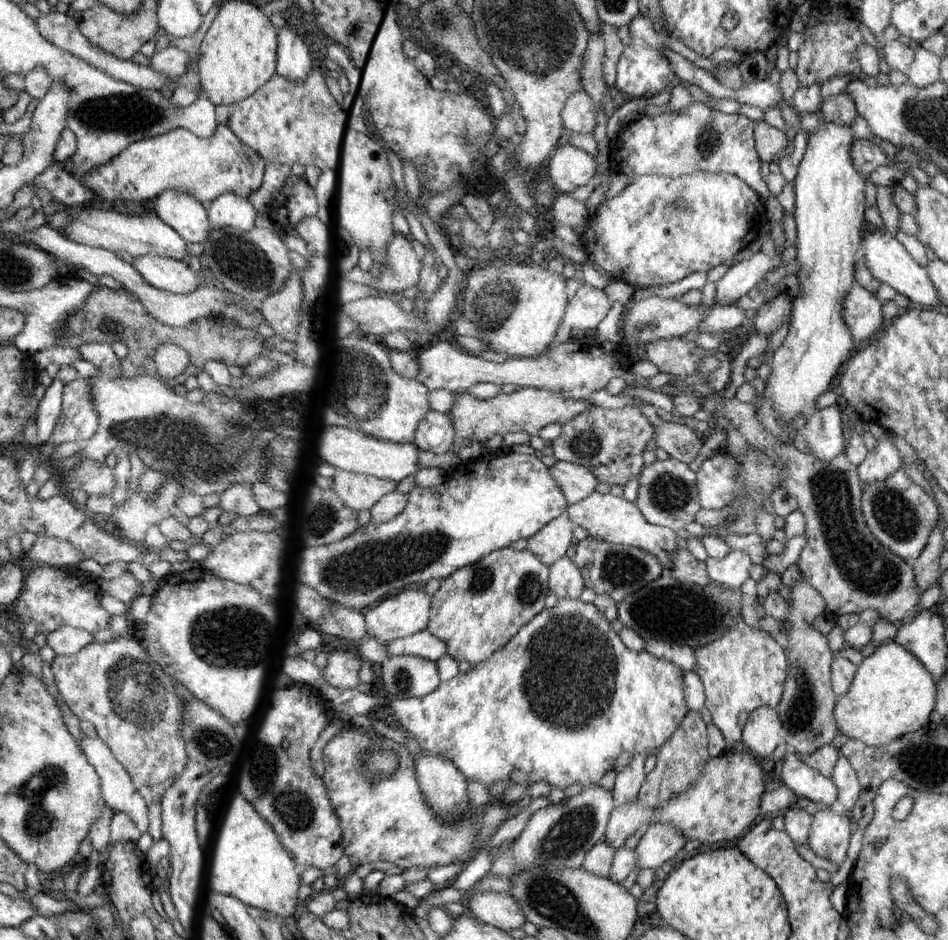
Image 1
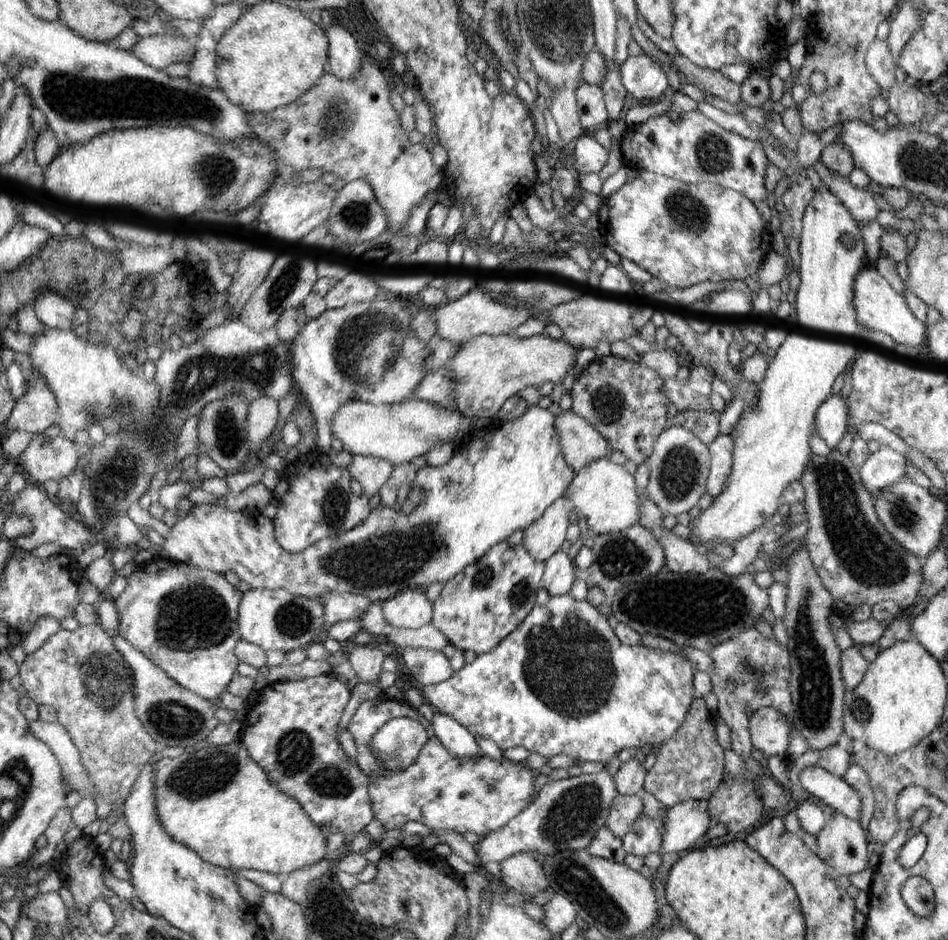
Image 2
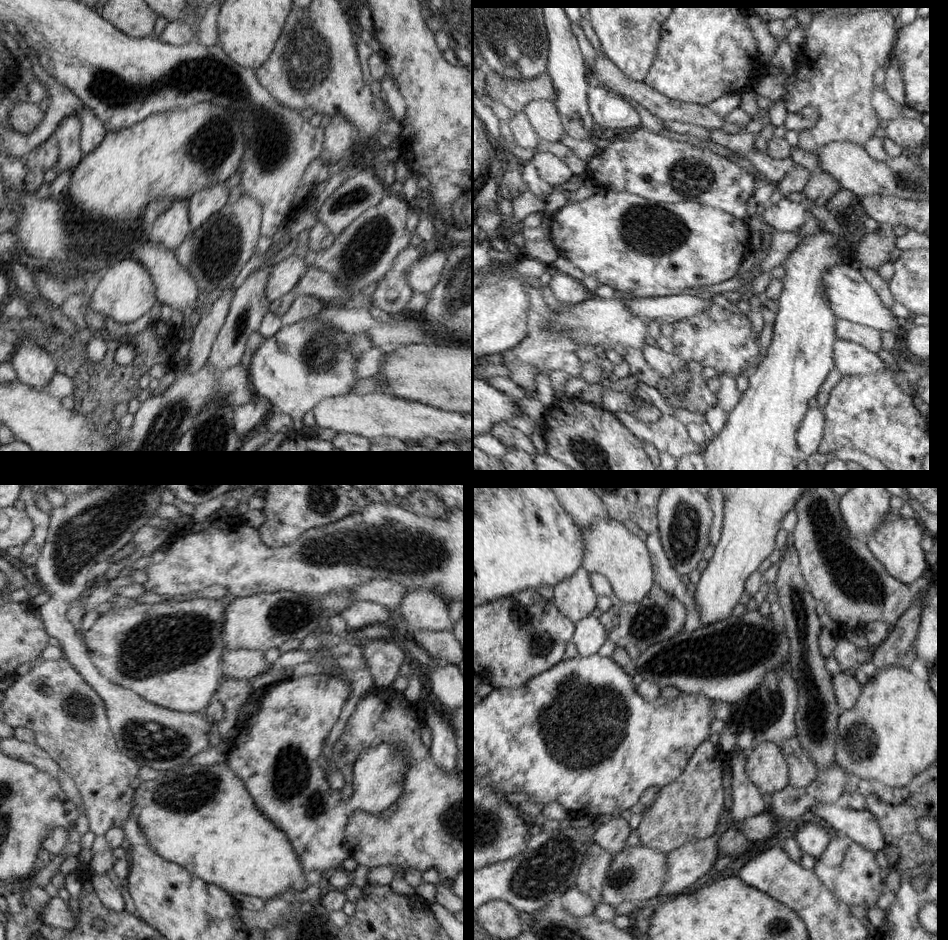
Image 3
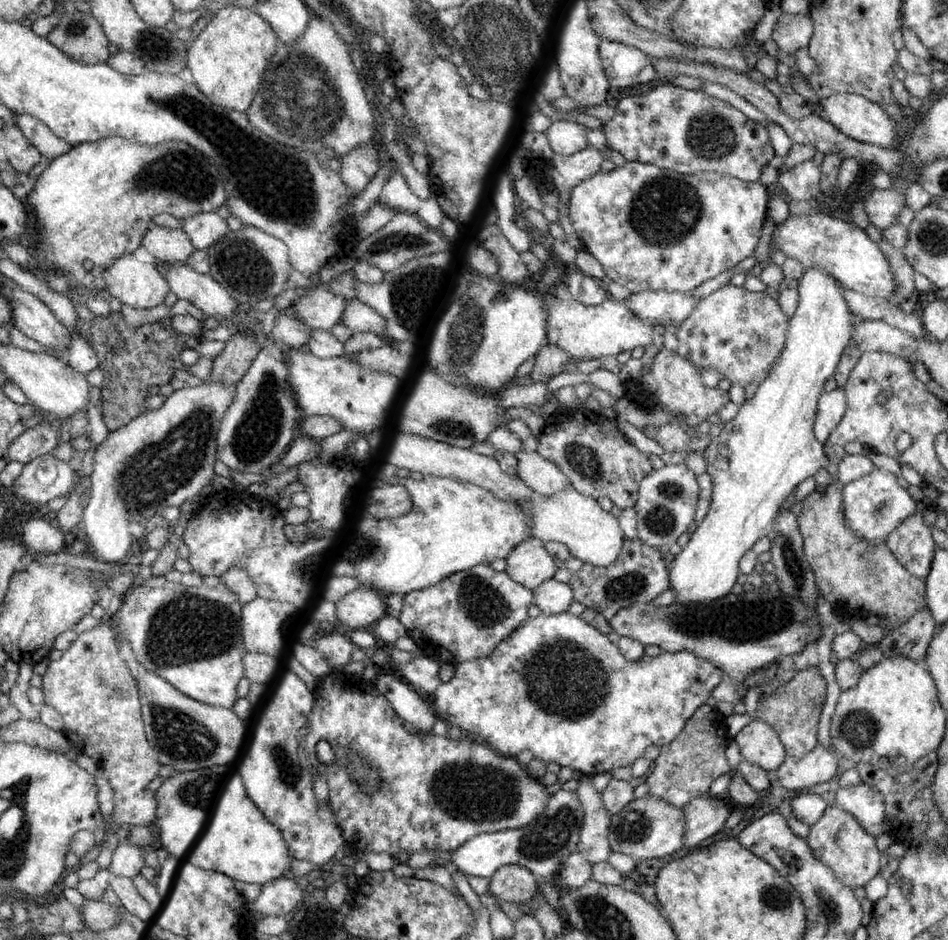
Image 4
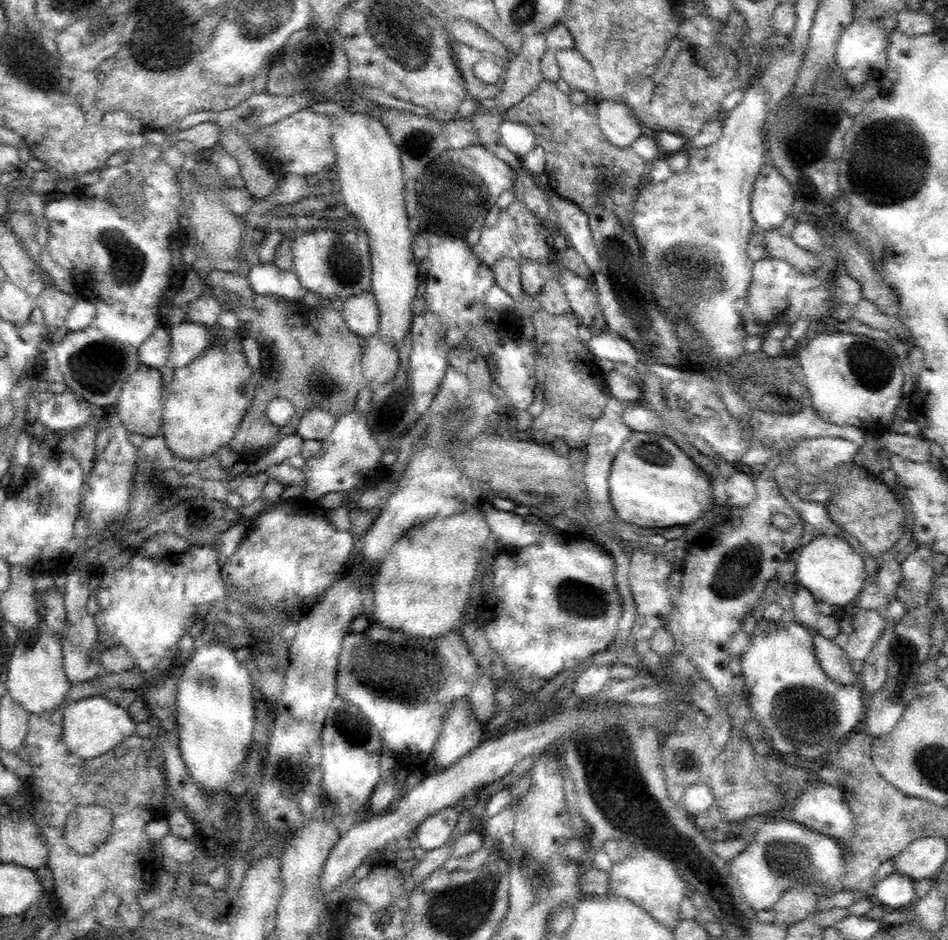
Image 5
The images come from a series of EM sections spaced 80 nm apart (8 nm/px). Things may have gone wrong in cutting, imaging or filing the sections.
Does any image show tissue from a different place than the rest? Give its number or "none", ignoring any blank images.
5

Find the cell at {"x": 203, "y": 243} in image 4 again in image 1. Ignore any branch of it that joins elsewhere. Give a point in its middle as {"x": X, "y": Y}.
{"x": 230, "y": 210}

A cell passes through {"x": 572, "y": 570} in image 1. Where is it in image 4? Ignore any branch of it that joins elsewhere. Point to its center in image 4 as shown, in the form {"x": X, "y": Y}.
{"x": 552, "y": 597}

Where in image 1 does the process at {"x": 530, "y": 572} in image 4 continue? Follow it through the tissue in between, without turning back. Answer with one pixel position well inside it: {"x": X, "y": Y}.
{"x": 553, "y": 540}

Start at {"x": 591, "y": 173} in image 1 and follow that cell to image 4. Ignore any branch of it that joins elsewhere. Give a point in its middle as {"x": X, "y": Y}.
{"x": 566, "y": 138}

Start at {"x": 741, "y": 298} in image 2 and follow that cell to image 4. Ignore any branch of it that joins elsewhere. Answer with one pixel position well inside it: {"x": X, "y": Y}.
{"x": 661, "y": 308}

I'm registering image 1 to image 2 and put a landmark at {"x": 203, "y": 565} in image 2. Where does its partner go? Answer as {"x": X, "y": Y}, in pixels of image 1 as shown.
{"x": 244, "y": 584}

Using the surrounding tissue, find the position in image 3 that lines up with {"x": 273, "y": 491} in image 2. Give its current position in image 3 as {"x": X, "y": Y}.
{"x": 257, "y": 507}

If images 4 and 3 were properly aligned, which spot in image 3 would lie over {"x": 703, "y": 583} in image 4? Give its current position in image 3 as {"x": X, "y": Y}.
{"x": 714, "y": 611}

